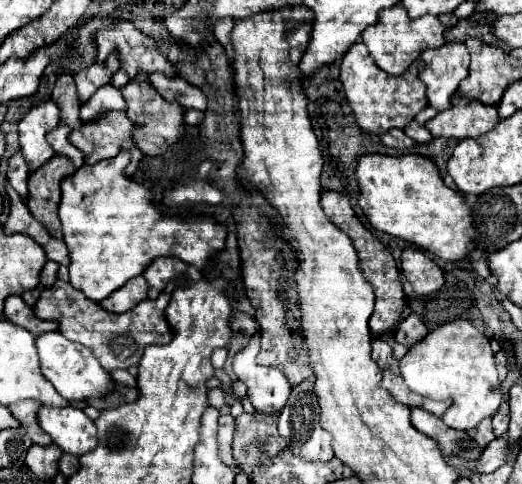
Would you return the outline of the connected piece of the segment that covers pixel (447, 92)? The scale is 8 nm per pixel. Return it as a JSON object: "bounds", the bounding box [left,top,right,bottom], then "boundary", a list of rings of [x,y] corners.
{"bounds":[419,41,469,111],"boundary":[[[455,41],[423,51],[421,59],[425,67],[419,69],[419,77],[427,85],[427,99],[437,111],[443,111],[451,105],[459,81],[467,77],[469,51],[465,43]]]}

